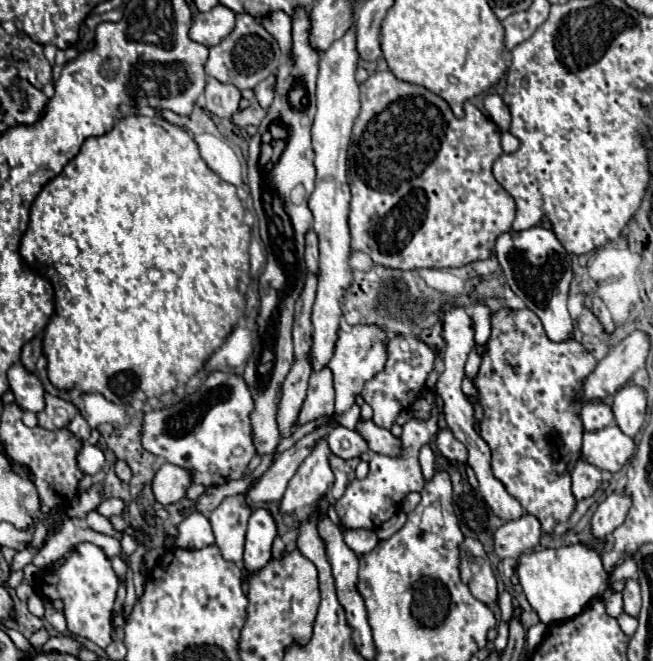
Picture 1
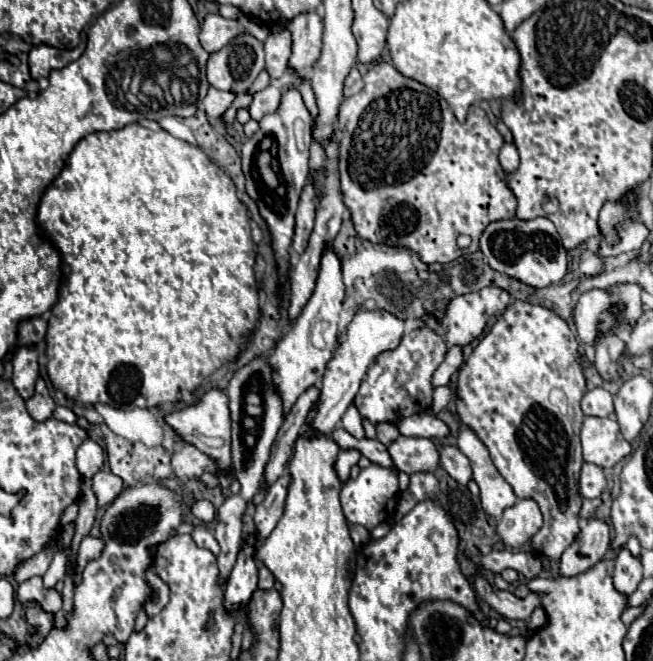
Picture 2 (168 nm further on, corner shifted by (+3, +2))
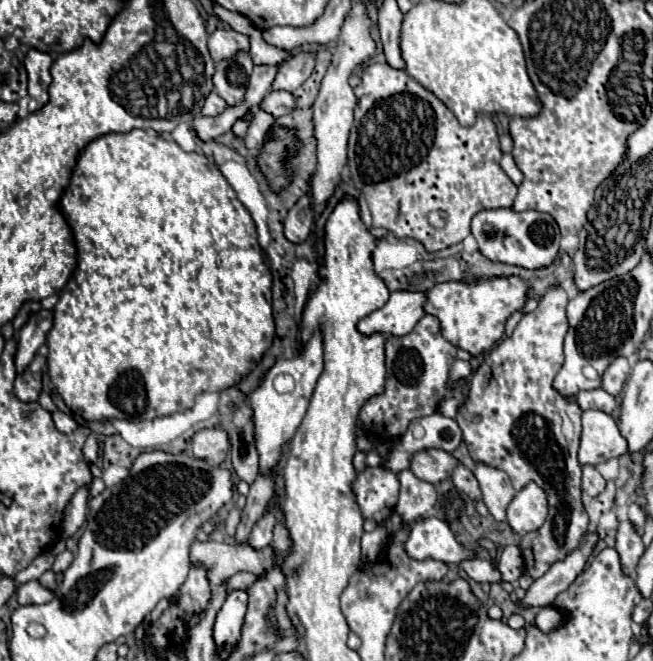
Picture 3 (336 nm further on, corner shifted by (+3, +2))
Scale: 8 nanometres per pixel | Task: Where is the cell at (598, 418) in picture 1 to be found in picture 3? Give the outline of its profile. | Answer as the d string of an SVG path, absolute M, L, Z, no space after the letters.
M591 389L591 391L581 391L577 393L577 403L581 409L599 409L605 413L613 413L613 409L617 407L617 399L613 395L609 395L605 389Z

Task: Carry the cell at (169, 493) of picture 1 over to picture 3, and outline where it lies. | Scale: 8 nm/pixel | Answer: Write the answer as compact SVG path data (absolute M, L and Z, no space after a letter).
M217 427L203 429L193 435L189 451L197 459L205 459L205 461L213 461L215 465L221 465L229 453L227 433Z

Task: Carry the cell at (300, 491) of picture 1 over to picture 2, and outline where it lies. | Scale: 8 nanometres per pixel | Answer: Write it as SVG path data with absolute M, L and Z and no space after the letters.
M289 475L279 477L269 487L269 493L263 499L263 503L257 505L257 511L253 515L253 521L255 521L255 527L257 527L257 535L261 539L269 537L269 533L275 529L277 521L281 519L281 513L283 513L283 507L285 507L287 485L289 485Z

